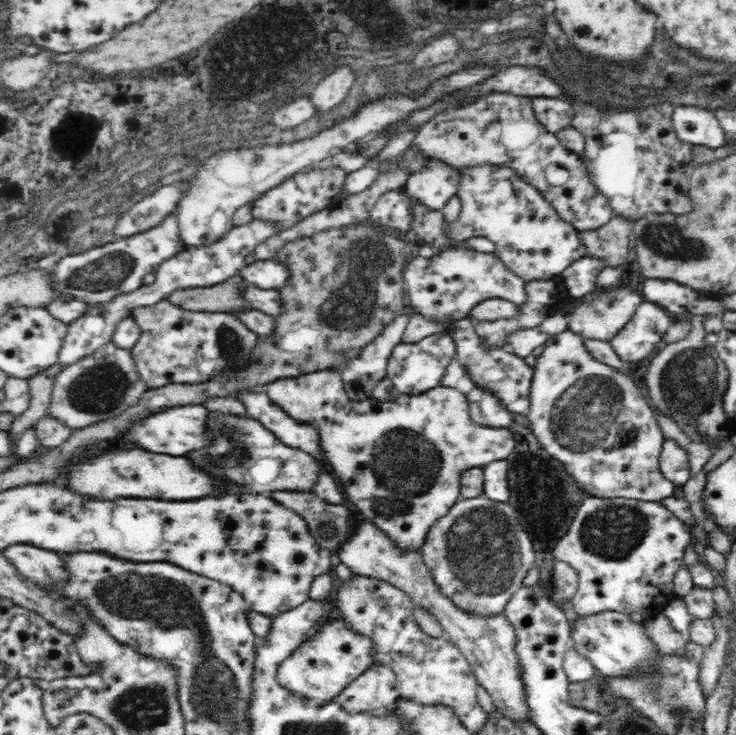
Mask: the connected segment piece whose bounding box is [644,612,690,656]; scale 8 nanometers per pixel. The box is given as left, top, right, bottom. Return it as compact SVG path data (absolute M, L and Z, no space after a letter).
M663 612L646 620L644 627L646 627L648 637L654 641L662 654L686 656L686 644L690 641L689 635L682 634L672 627Z

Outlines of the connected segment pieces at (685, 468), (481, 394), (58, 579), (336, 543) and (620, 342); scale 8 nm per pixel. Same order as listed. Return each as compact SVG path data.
M666 439L660 454L660 471L674 485L685 485L692 477L687 450L678 442Z
M477 388L467 393L470 418L477 425L490 428L510 428L515 424L515 414L506 408L498 395L488 389Z
M28 544L7 546L3 555L18 569L25 579L32 580L48 595L54 595L53 588L68 580L62 554Z
M281 490L267 494L275 502L296 512L308 525L316 544L336 552L352 533L350 512L342 505L334 505L310 491Z
M643 302L634 312L634 316L626 323L626 326L612 338L610 344L622 360L629 363L640 363L640 360L648 360L650 352L660 344L660 339L673 324L673 321L674 319L663 307L652 302Z

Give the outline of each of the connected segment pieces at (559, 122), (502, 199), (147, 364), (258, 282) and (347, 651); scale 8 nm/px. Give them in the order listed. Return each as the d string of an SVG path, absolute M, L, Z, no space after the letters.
M532 97L532 107L535 117L552 134L571 125L573 106L563 98Z
M496 163L482 164L481 166L476 166L476 168L458 168L458 173L460 173L460 186L458 186L458 198L462 201L462 214L455 220L450 221L446 235L449 238L456 239L458 242L464 241L469 238L482 237L490 240L495 245L495 254L498 255L500 261L504 262L508 269L510 269L514 274L518 275L526 281L531 281L534 279L559 279L565 268L572 264L574 260L587 256L586 248L584 244L580 242L579 231L573 227L569 222L562 220L562 217L556 212L556 209L551 203L549 203L542 193L539 191L535 185L532 185L528 180L524 180L515 169L510 168L507 165L499 165Z
M165 298L156 303L135 309L131 313L131 318L140 327L140 338L130 352L141 380L147 384L148 389L174 383L200 384L215 379L216 376L222 376L226 369L235 371L237 368L244 368L247 364L263 359L263 340L266 337L248 330L247 325L235 316L235 313L192 312L178 305L172 305L171 301Z
M273 258L267 260L255 260L239 270L239 275L247 282L264 290L282 288L286 286L291 273L287 271L287 265Z
M342 619L330 620L279 664L276 678L290 692L311 698L316 704L326 704L328 700L337 698L366 668L377 664L374 654L376 645L372 639L356 633Z

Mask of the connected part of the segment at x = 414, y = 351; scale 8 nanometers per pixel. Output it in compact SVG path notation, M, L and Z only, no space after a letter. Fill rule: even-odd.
M438 332L422 338L416 343L398 343L388 359L386 376L400 393L417 395L440 384L450 360L455 356L454 337L448 332Z

